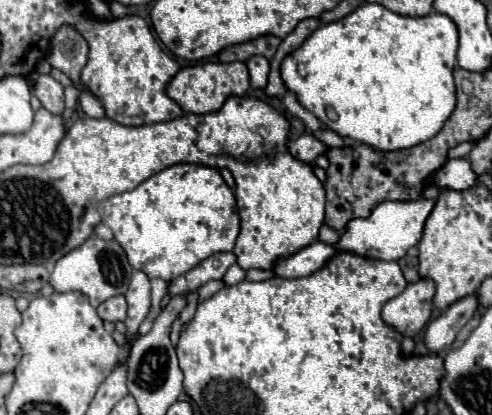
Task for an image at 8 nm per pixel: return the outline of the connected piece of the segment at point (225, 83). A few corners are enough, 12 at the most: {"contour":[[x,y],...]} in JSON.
{"contour":[[244,62],[182,68],[166,92],[184,112],[208,114],[244,96]]}

